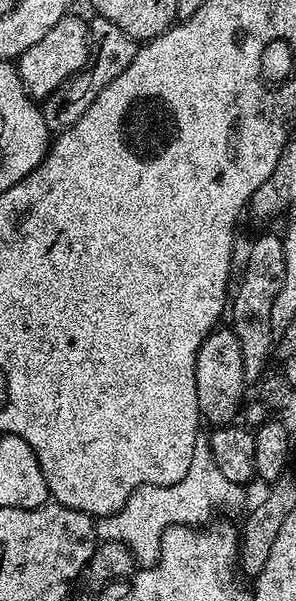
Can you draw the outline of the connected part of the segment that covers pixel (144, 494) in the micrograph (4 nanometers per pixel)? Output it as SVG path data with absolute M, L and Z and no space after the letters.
M199 435L195 439L195 451L187 475L174 485L144 485L133 490L133 494L123 503L119 511L110 517L98 517L95 524L98 538L102 542L118 541L129 546L130 551L142 566L148 567L157 562L161 550L161 540L165 530L171 525L204 526L212 522L221 508L237 509L244 503L242 486L228 481L223 471L215 467L215 459L209 450L208 436Z

